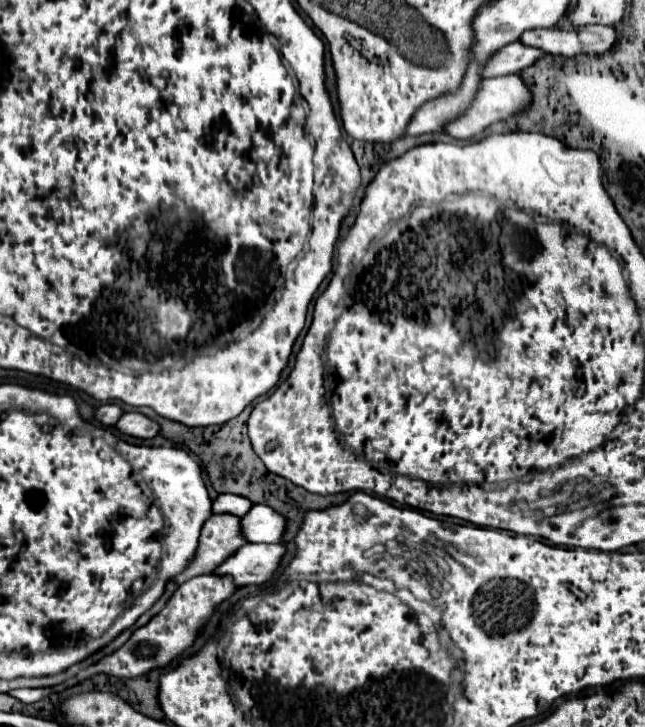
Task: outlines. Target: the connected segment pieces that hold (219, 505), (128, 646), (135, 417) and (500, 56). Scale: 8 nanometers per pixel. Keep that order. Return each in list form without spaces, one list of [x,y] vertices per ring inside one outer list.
[[[219,494],[213,500],[213,512],[215,514],[235,514],[235,516],[245,516],[253,504],[245,500],[243,496],[237,494]]]
[[[215,574],[197,576],[197,578],[181,584],[173,592],[173,596],[167,600],[165,608],[159,614],[155,614],[149,624],[137,628],[133,632],[133,636],[121,648],[107,654],[97,664],[91,664],[91,666],[79,670],[75,678],[71,678],[69,682],[63,682],[59,686],[53,686],[53,688],[19,688],[19,690],[11,692],[11,696],[21,700],[21,702],[31,704],[31,702],[37,702],[37,700],[49,696],[51,692],[61,692],[67,686],[73,686],[73,684],[77,684],[77,682],[81,682],[81,680],[85,680],[85,678],[89,678],[93,674],[105,672],[105,674],[111,674],[111,676],[117,676],[117,678],[137,678],[137,676],[147,674],[153,668],[163,668],[177,654],[181,654],[185,648],[189,648],[193,644],[199,628],[209,620],[215,606],[221,604],[225,598],[229,598],[233,590],[235,590],[235,586],[233,586],[231,576],[215,576]]]
[[[127,412],[127,414],[123,414],[123,416],[117,420],[115,428],[117,428],[119,432],[127,434],[127,436],[143,438],[143,440],[145,440],[145,438],[153,438],[153,436],[159,434],[159,426],[157,426],[153,420],[149,420],[147,416],[139,414],[139,412]]]
[[[513,42],[507,44],[505,48],[497,50],[487,62],[485,68],[481,72],[483,78],[491,78],[491,76],[507,76],[507,74],[517,74],[525,68],[529,68],[537,58],[541,58],[545,52],[531,48],[531,46],[523,46],[521,42]]]

